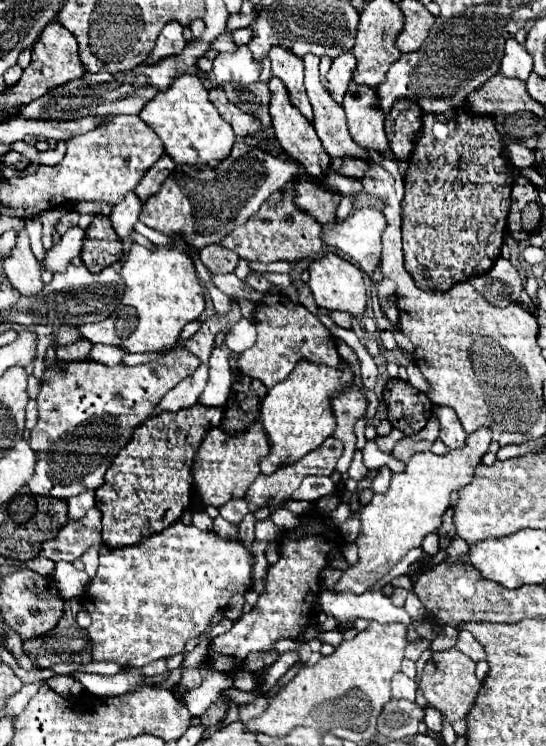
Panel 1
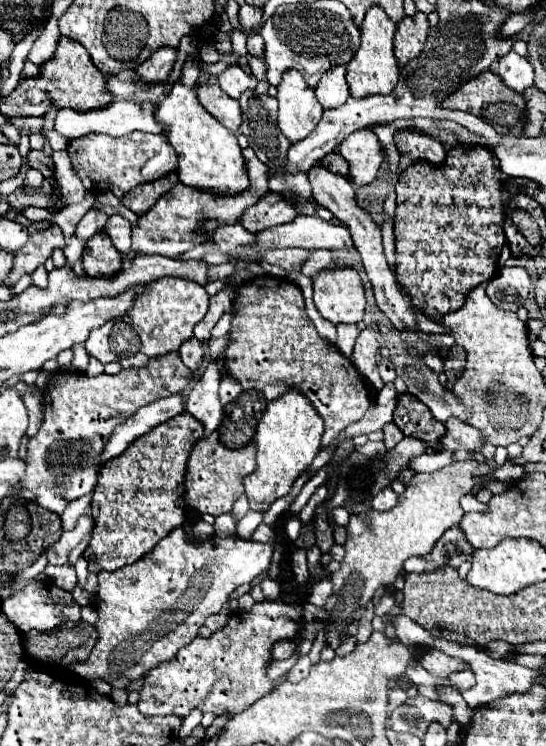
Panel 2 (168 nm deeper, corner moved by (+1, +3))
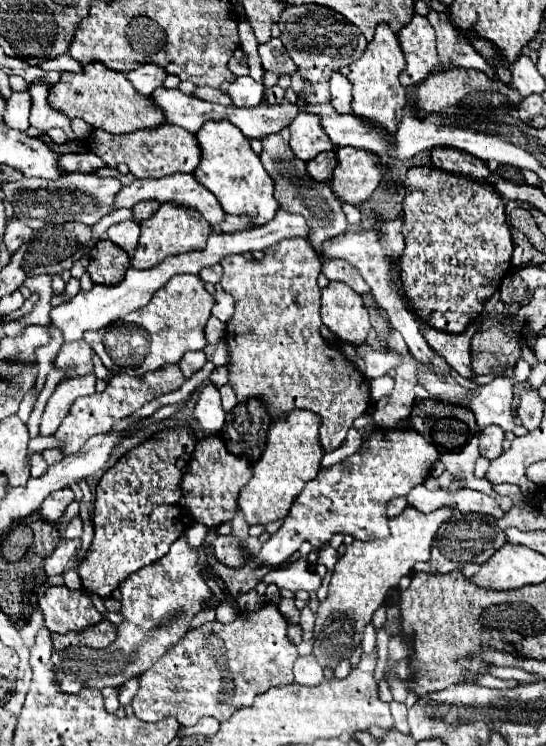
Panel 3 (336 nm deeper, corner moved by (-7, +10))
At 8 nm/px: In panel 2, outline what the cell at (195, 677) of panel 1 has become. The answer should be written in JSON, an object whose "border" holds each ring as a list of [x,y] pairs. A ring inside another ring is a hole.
{"border":[[[282,599],[256,603],[242,615],[230,615],[228,623],[206,637],[196,637],[178,655],[156,665],[140,689],[138,709],[144,717],[176,715],[184,719],[192,709],[214,715],[234,715],[270,693],[276,685],[266,671],[272,663],[270,649],[280,639],[292,639],[302,629],[302,617]]]}

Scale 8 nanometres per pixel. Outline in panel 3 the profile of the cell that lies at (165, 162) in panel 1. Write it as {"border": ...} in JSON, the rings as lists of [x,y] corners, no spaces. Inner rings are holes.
{"border":[[[142,200],[142,202],[138,202],[138,206],[132,208],[132,212],[134,212],[134,220],[140,222],[140,220],[150,218],[150,216],[158,210],[158,206],[160,206],[158,200]]]}

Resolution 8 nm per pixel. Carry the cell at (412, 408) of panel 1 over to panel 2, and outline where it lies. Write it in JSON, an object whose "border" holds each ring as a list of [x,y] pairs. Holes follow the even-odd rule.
{"border":[[[410,393],[398,395],[398,405],[394,411],[394,423],[402,429],[406,437],[420,439],[428,445],[432,451],[442,451],[442,437],[444,437],[444,423],[436,421],[430,409],[426,409],[424,403],[420,403]]]}

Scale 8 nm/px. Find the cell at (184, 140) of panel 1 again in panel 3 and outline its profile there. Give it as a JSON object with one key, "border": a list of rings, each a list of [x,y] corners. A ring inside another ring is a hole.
{"border":[[[226,120],[204,122],[204,126],[196,132],[196,140],[202,158],[194,170],[194,178],[208,188],[218,202],[222,202],[222,208],[228,214],[250,214],[250,218],[254,218],[254,226],[270,222],[278,210],[278,202],[272,196],[274,182],[264,170],[260,158],[250,148],[250,140]]]}

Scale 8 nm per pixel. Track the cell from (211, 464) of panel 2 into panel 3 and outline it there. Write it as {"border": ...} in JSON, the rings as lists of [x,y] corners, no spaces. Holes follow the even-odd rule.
{"border":[[[204,436],[198,440],[192,454],[188,472],[182,478],[182,496],[184,508],[194,516],[196,522],[210,526],[220,526],[226,520],[232,520],[238,508],[238,496],[242,486],[252,478],[252,464],[246,456],[236,456],[226,450],[224,442],[218,436]]]}

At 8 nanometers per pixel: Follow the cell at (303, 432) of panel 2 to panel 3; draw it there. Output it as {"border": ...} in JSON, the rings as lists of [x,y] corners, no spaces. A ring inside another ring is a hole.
{"border":[[[290,410],[276,422],[272,422],[266,438],[266,448],[260,460],[254,464],[254,476],[240,492],[240,508],[246,516],[246,522],[268,524],[280,520],[288,514],[290,504],[302,492],[304,484],[312,480],[320,470],[320,460],[324,450],[318,440],[320,416],[310,410]]]}

